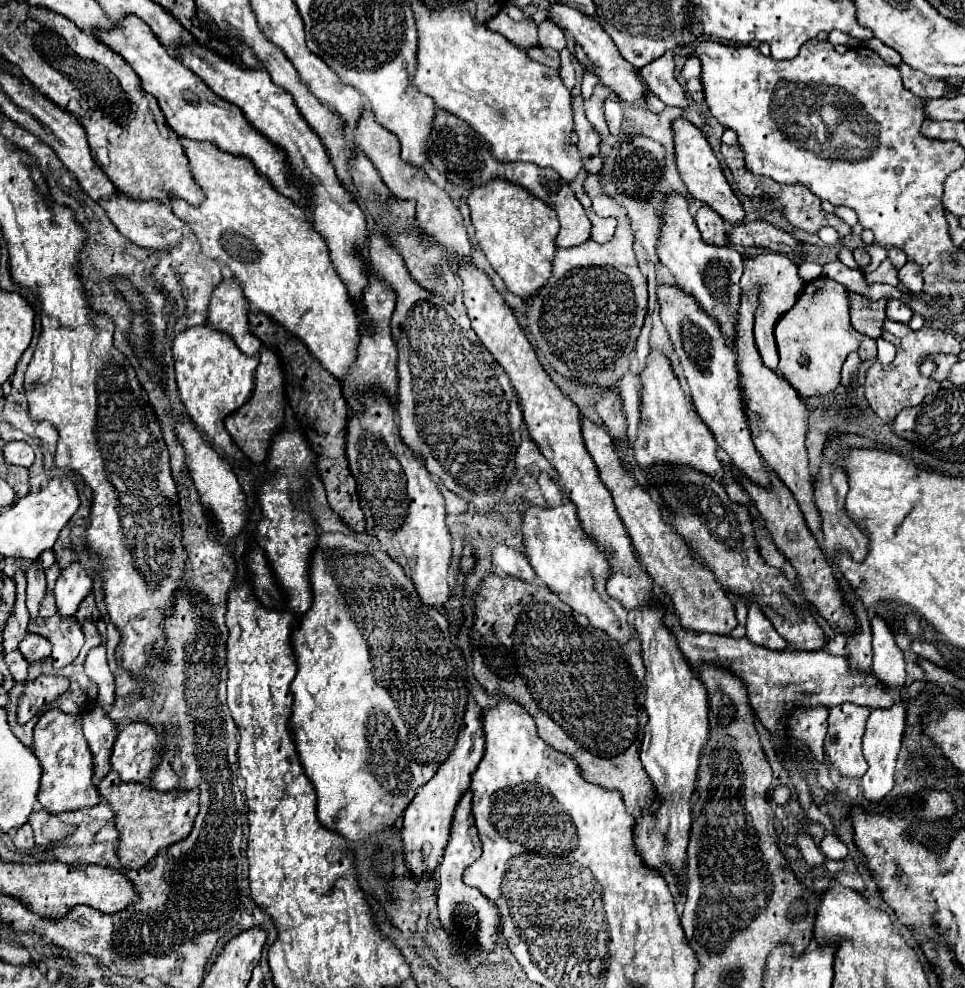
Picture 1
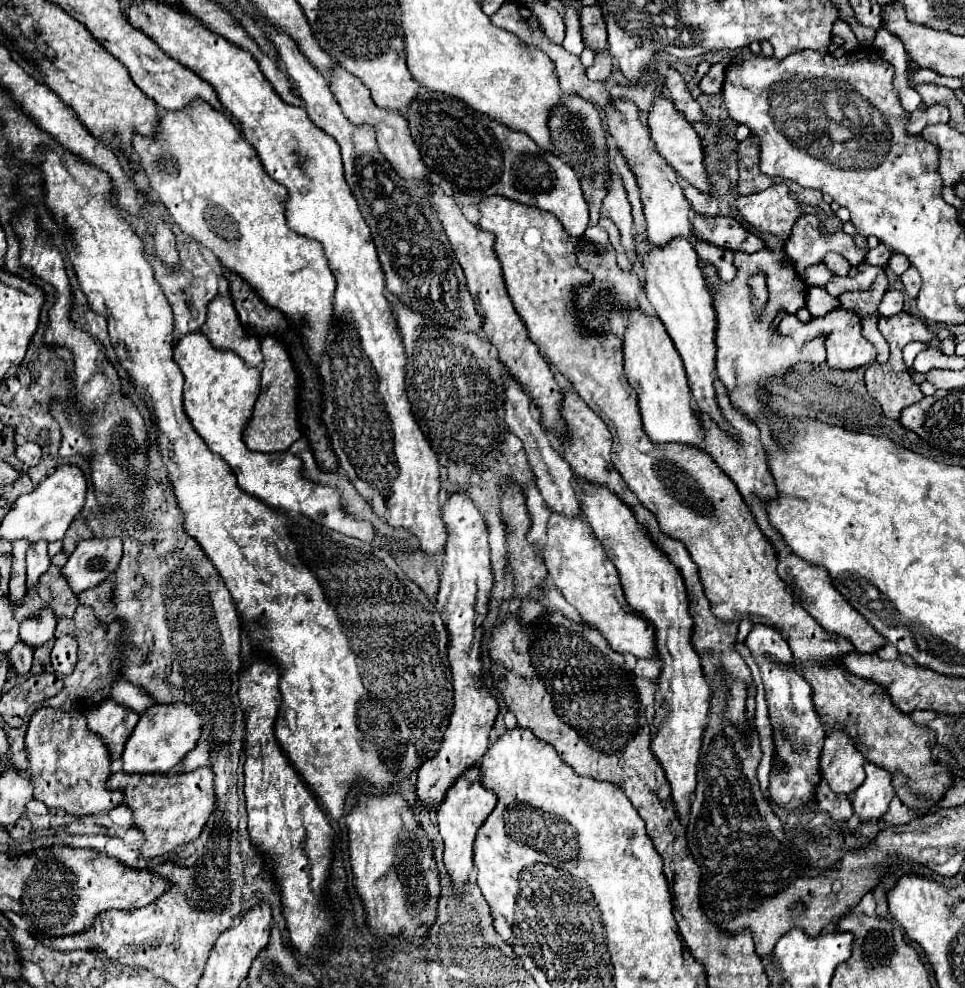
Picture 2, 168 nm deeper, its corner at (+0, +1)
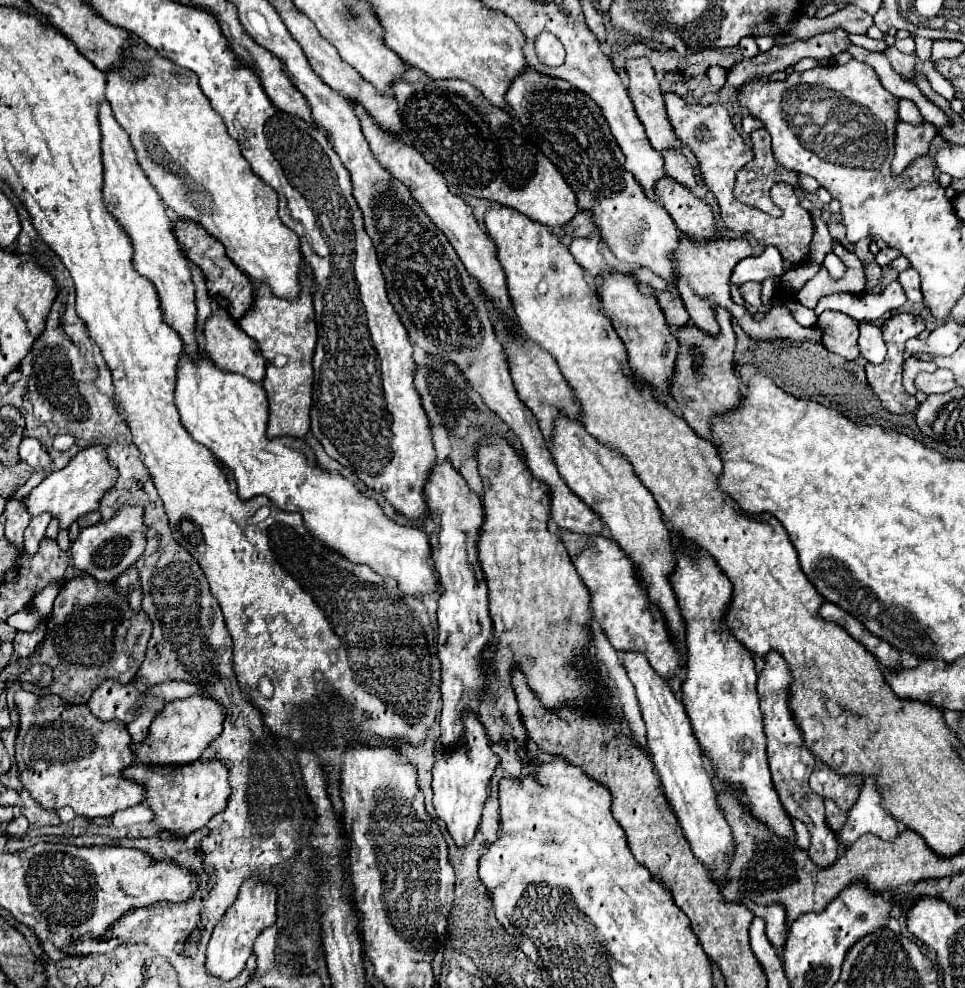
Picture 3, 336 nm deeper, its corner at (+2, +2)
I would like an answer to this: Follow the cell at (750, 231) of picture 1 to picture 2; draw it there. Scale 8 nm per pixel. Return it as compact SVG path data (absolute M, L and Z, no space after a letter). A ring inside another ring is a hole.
M699 215L693 217L693 227L699 239L707 239L719 247L727 247L731 251L759 251L765 245L765 241L753 233L749 233L735 217L723 217L719 219L699 219Z

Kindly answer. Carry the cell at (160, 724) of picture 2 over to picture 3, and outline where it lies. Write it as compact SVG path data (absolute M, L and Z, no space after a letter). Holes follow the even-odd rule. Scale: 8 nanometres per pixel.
M189 696L183 700L173 700L165 706L161 716L157 716L149 728L149 736L135 750L135 758L141 764L189 764L199 760L203 750L221 734L225 720L225 710L213 698Z

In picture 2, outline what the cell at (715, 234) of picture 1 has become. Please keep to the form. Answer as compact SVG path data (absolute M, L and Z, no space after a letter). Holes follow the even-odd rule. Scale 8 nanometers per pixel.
M683 185L685 189L685 197L687 201L691 203L693 211L697 215L703 215L703 217L717 217L721 211L719 211L719 205L717 205L717 199L713 195L707 195L707 193L699 193L695 191L695 187L691 185Z

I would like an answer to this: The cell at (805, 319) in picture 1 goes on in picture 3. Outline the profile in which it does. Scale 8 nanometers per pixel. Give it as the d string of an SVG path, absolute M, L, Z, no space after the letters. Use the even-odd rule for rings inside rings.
M823 312L818 316L818 326L823 330L821 343L827 350L843 356L843 358L857 358L859 346L859 322L837 312Z

